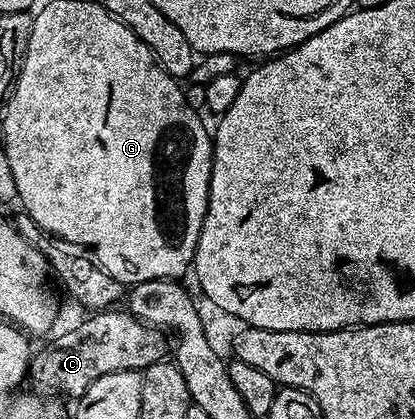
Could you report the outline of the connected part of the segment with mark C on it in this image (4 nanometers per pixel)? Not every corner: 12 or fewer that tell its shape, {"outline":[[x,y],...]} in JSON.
{"outline":[[129,310],[91,314],[29,360],[42,393],[77,397],[168,355]]}

